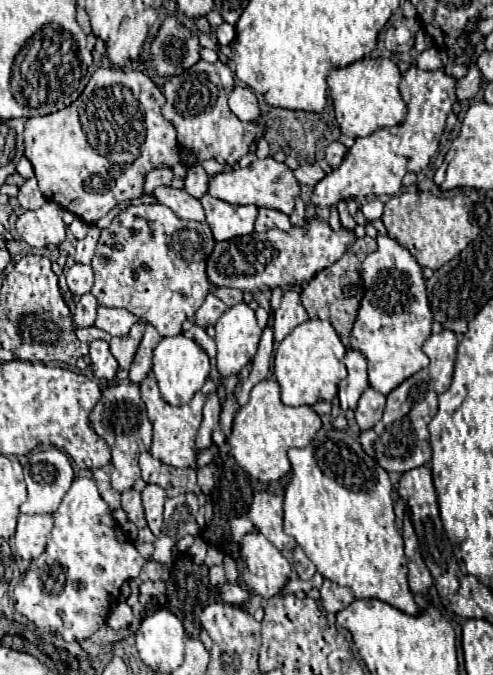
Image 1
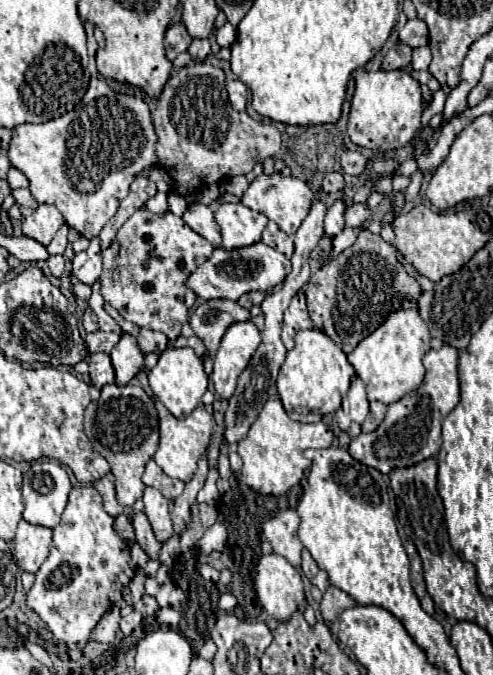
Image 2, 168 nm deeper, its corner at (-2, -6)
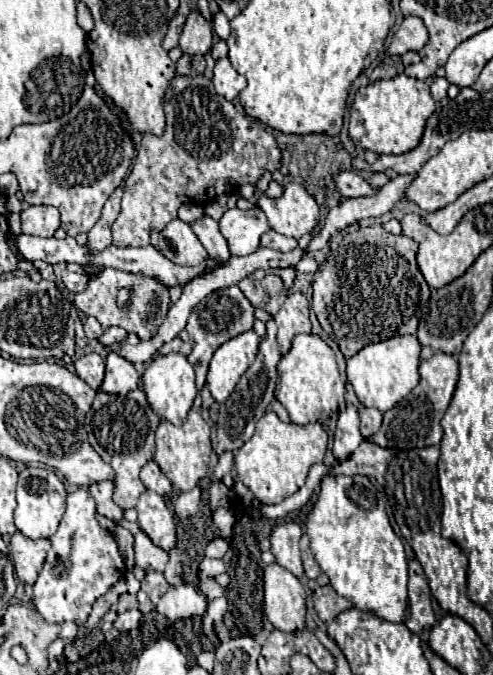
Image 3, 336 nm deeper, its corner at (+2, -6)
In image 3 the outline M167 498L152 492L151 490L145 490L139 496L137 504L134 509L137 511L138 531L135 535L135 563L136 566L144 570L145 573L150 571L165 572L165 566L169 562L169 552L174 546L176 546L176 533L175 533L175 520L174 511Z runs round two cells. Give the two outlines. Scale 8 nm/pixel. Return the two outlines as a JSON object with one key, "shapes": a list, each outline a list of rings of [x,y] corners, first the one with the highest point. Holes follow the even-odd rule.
{"shapes":[[[[146,489],[134,509],[140,531],[147,534],[155,546],[169,552],[176,546],[175,515],[170,504],[167,506],[165,502],[168,502],[167,498]]],[[[138,531],[135,535],[135,563],[136,566],[144,570],[165,572],[165,566],[169,562],[169,554],[155,546],[147,534]]]]}

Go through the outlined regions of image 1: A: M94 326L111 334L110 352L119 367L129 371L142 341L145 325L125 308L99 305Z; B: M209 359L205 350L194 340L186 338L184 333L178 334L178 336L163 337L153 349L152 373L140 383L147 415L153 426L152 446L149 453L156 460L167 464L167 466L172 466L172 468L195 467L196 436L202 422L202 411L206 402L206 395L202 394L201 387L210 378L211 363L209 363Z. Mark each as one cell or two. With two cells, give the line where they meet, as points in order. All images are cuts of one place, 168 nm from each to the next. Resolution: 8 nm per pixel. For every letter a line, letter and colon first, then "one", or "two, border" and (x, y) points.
A: two, border (140, 322), (136, 322), (125, 335), (114, 335), (112, 337)
B: two, border (152, 373), (156, 380), (159, 395), (172, 405), (183, 405), (197, 391), (200, 391)

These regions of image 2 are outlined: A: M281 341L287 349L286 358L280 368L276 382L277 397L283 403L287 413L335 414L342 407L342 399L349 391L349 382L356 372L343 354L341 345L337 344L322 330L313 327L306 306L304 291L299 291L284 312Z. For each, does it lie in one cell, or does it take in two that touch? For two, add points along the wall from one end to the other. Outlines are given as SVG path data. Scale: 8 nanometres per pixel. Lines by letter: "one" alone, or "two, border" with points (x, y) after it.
A: two, border (312, 327), (300, 329), (293, 337), (292, 348), (288, 350)

